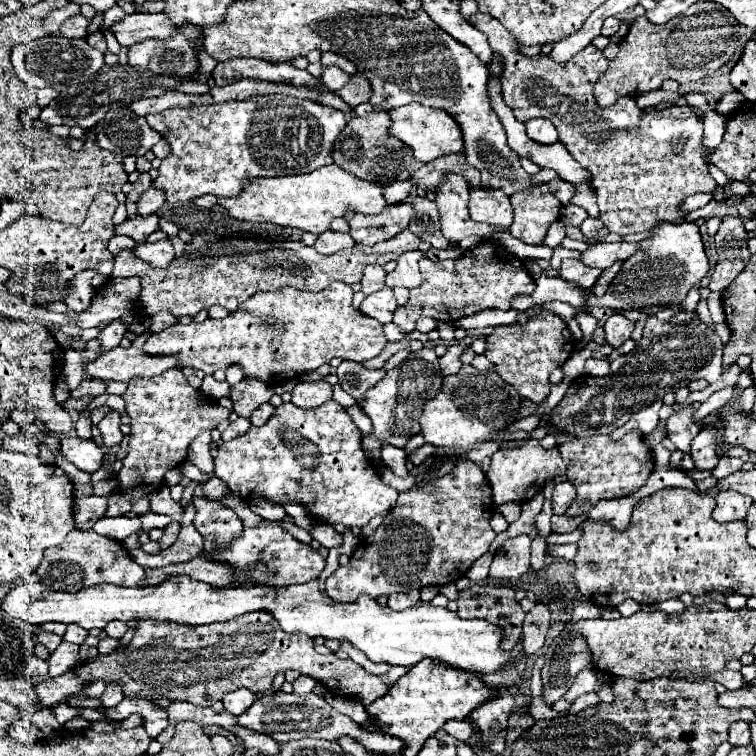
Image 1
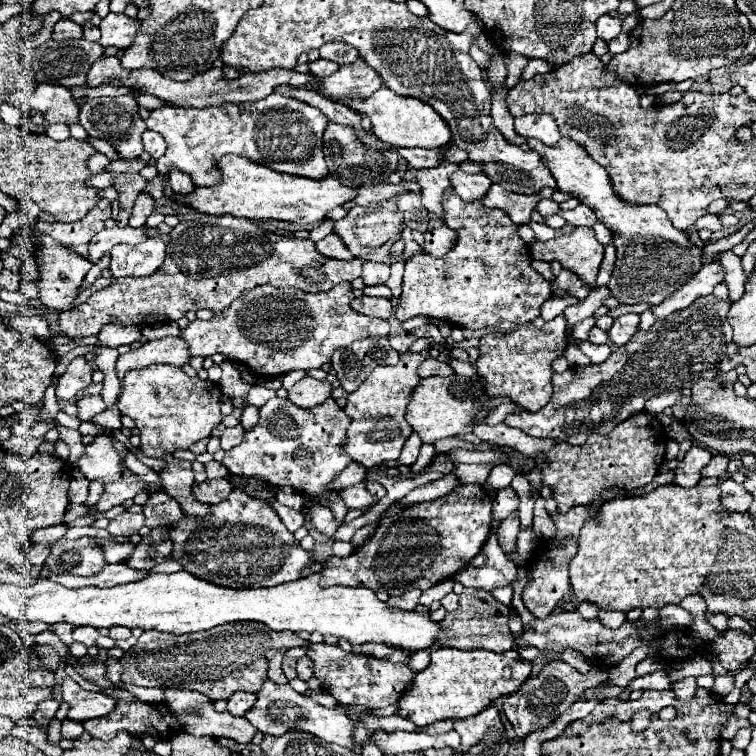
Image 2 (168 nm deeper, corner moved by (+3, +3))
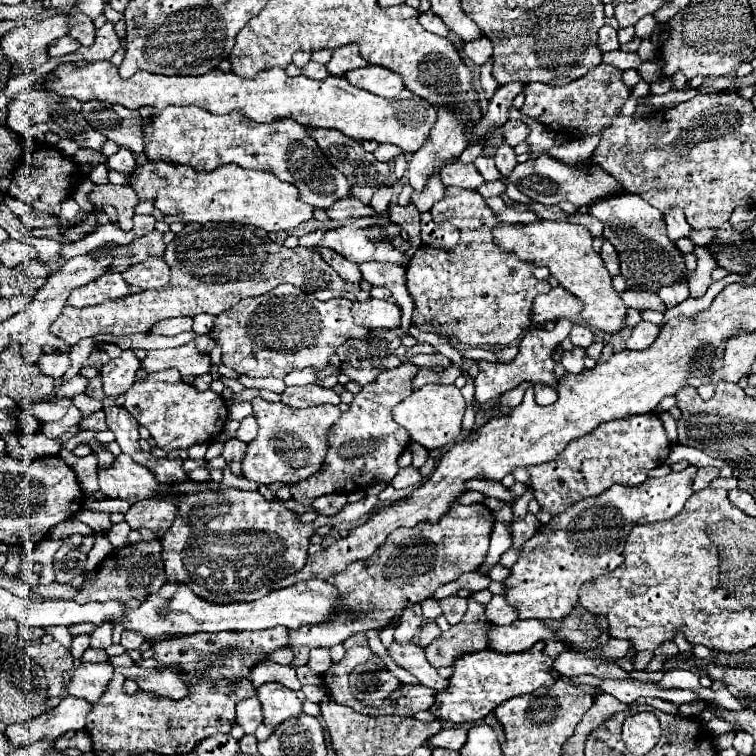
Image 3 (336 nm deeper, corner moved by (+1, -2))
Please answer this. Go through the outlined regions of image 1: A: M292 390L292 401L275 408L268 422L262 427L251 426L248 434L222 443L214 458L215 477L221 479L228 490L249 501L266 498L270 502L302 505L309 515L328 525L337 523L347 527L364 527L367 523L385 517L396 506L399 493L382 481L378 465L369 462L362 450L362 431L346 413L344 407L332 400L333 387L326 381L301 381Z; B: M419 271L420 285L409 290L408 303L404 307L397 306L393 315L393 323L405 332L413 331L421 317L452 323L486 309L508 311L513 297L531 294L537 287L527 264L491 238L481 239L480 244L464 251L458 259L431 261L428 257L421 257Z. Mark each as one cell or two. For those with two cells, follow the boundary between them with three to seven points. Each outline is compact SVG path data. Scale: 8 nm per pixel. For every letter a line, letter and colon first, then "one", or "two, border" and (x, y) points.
A: two, border (331, 400), (311, 409), (302, 408), (290, 402)
B: one

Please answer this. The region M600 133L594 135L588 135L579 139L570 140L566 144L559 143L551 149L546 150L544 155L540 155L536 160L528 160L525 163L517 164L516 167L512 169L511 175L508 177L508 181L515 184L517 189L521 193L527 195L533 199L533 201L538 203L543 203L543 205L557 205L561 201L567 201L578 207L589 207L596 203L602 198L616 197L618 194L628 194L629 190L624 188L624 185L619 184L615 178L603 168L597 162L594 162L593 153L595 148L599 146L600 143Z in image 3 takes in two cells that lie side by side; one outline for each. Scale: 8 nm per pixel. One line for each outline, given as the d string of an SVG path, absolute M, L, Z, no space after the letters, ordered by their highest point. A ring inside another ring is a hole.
M600 133L570 140L566 144L559 143L546 150L552 158L556 157L564 164L581 166L593 160L595 148L600 143Z
M546 152L540 155L536 160L528 160L525 163L517 164L512 169L508 181L515 184L521 193L527 195L538 203L543 205L557 205L561 201L567 201L578 207L589 207L602 198L616 197L618 194L628 194L629 190L624 185L619 184L615 178L594 160L590 163L578 165L564 164L556 157L551 157Z

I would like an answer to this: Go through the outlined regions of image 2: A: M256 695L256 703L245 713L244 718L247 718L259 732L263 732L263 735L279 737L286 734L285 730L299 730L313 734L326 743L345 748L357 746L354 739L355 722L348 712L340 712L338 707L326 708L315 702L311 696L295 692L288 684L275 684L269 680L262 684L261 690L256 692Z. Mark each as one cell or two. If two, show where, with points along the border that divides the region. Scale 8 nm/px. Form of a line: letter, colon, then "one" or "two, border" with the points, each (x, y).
A: one

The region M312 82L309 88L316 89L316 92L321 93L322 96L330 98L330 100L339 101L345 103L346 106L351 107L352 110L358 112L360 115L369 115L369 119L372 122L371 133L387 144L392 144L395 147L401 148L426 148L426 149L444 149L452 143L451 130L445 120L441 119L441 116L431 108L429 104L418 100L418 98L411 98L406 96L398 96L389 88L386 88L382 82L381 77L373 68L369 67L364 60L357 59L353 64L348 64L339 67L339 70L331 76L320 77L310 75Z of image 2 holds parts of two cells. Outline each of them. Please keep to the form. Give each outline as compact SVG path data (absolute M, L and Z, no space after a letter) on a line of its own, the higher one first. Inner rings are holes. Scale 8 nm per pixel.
M361 57L358 58L356 62L353 62L353 64L339 67L339 70L331 76L320 77L310 75L310 78L312 78L312 82L310 83L309 88L316 89L316 92L330 98L330 100L342 103L354 99L363 100L370 98L377 89L384 85L381 77L379 77L379 75L373 71L373 68L370 68L369 64L366 64Z
M384 85L377 89L370 98L363 100L354 99L344 103L360 115L369 115L369 119L372 122L371 133L381 142L401 148L419 147L426 149L444 149L452 143L449 126L434 111L434 108L418 100L418 98L398 96Z

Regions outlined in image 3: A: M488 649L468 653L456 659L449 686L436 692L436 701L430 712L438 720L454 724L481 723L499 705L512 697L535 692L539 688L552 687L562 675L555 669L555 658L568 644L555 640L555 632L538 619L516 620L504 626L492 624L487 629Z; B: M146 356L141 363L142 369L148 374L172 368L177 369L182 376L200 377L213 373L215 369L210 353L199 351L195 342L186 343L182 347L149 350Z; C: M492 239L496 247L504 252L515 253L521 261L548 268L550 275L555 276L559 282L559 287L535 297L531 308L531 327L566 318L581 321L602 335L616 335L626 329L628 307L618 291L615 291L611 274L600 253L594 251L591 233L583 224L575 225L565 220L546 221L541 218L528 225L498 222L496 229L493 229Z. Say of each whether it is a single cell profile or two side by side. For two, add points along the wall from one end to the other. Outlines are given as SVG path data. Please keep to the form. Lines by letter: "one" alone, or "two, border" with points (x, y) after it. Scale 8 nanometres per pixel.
A: two, border (488, 649), (513, 653), (526, 650), (541, 641), (543, 651), (554, 658)
B: one
C: two, border (559, 286), (573, 294), (582, 303), (583, 306), (580, 310), (579, 320)

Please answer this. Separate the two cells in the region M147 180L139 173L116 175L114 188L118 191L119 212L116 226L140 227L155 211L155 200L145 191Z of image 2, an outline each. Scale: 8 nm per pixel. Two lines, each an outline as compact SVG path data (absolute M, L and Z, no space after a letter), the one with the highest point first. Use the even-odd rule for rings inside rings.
M139 173L116 175L114 179L114 188L117 188L119 203L116 226L128 226L128 220L132 214L137 195L140 195L141 192L145 191L147 182L148 181Z
M147 191L137 195L132 214L128 220L128 225L132 227L144 226L147 217L155 211L155 202L151 194L147 193Z

